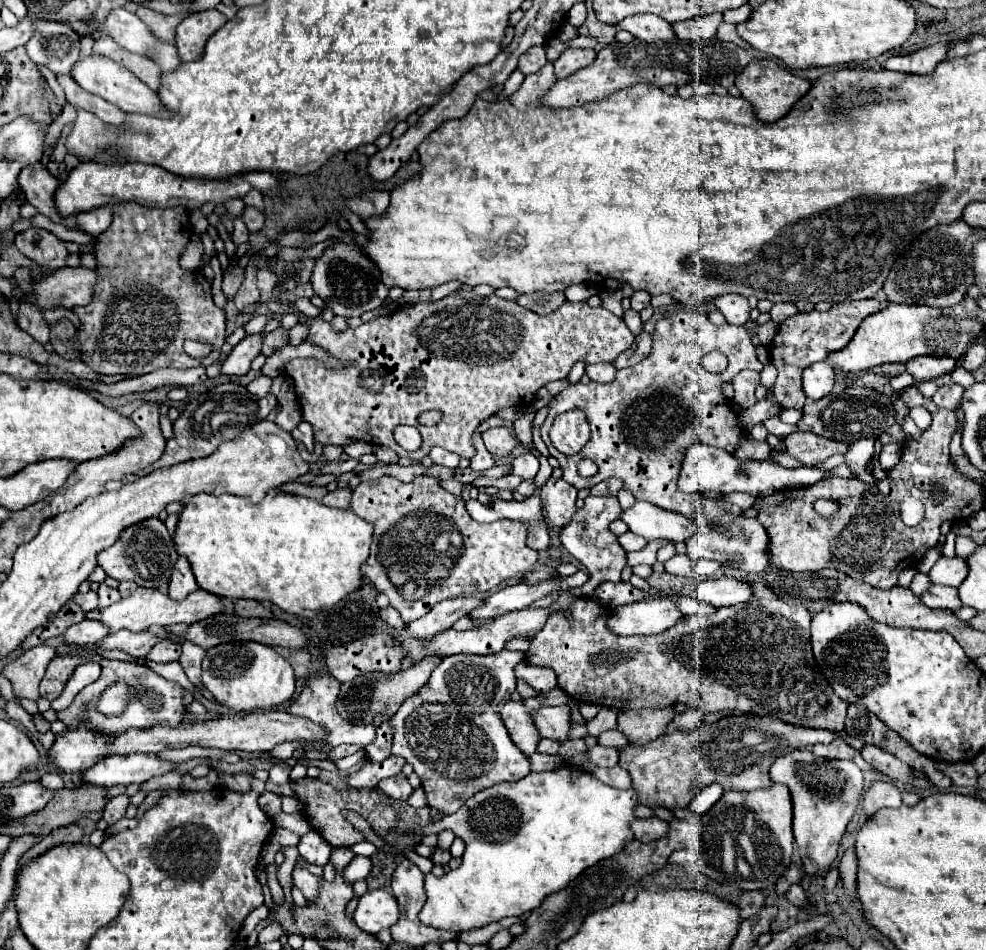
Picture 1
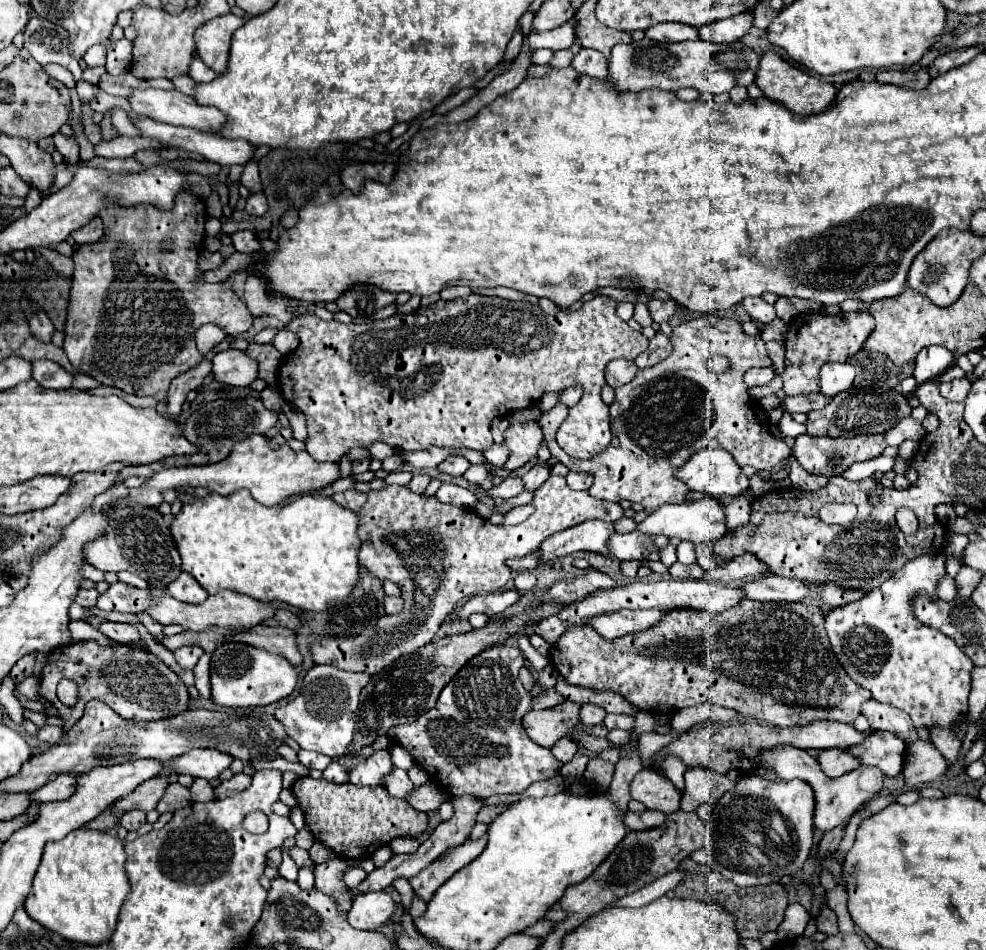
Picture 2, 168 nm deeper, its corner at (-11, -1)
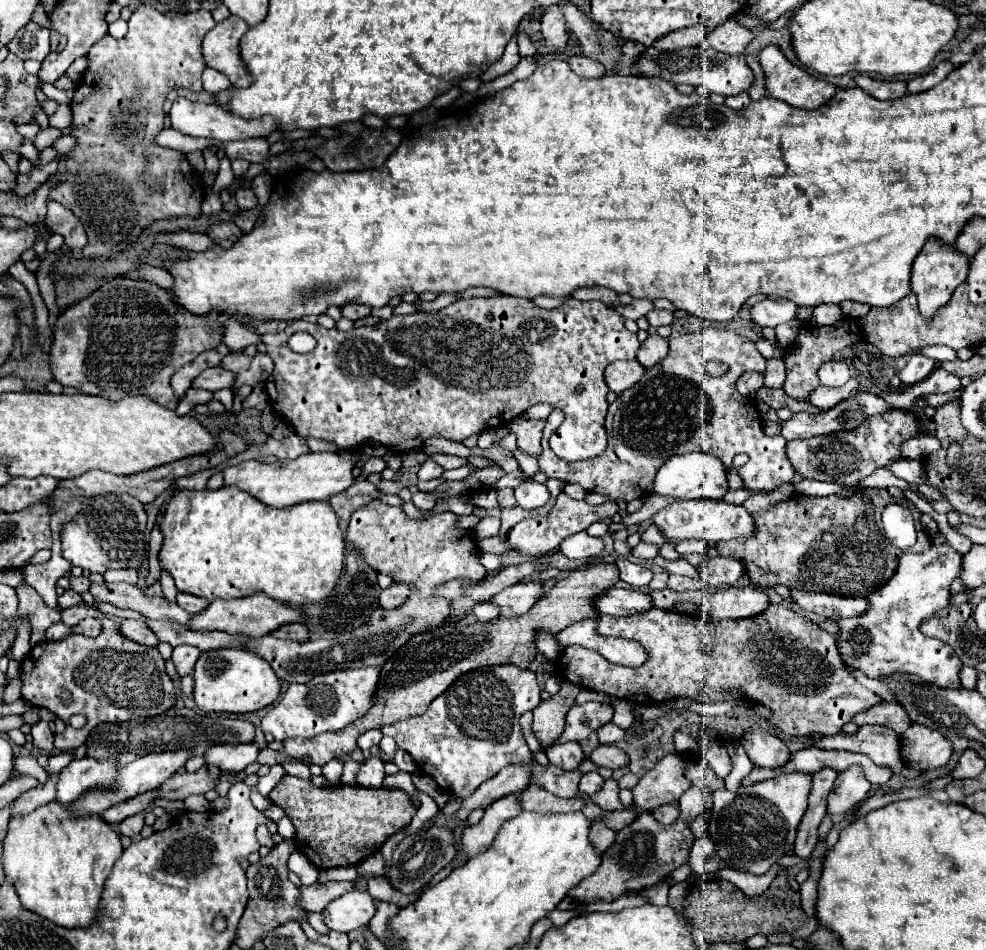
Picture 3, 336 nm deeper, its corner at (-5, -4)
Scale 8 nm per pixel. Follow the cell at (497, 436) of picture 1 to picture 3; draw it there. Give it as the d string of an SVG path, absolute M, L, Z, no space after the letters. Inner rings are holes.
M514 419L508 427L512 433L516 433L518 437L518 447L522 451L526 451L528 455L532 457L538 457L542 447L540 447L540 441L542 441L542 429L544 429L546 421L540 419L540 421L534 421L534 419Z

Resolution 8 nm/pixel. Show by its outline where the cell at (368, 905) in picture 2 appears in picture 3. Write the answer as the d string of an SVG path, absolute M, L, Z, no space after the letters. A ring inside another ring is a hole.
M352 891L352 893L344 893L344 897L338 897L336 901L330 901L324 907L322 917L326 927L330 927L332 931L348 933L366 927L368 921L374 917L374 913L376 913L376 905L370 893Z

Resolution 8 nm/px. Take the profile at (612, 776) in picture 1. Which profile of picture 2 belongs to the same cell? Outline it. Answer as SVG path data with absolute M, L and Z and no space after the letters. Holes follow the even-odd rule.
M642 770L634 776L630 784L630 796L646 804L650 810L658 810L664 814L672 814L674 810L678 810L682 798L672 782L654 770Z

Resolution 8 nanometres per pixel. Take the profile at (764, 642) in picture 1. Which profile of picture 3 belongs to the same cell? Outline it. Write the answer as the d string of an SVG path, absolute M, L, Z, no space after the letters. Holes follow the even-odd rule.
M774 605L768 607L766 613L758 617L748 617L740 621L732 619L712 619L708 615L684 615L676 611L664 611L664 609L652 609L648 613L636 613L628 617L614 617L614 615L600 615L598 625L602 637L626 637L642 643L648 651L648 661L638 667L620 667L610 661L606 661L598 651L582 649L578 645L572 645L562 651L558 663L556 663L556 675L564 681L576 683L584 689L594 689L600 693L606 693L610 697L626 699L634 705L650 705L660 703L676 697L692 697L694 701L724 701L726 691L738 689L742 691L742 697L748 697L764 707L770 707L774 715L770 721L780 727L786 735L798 737L798 733L804 735L836 735L842 725L846 725L856 713L878 705L882 701L880 695L868 691L862 687L854 675L848 671L848 667L840 661L840 653L836 649L836 641L832 635L822 631L816 623L812 623L802 613ZM832 687L830 699L826 699L824 689Z

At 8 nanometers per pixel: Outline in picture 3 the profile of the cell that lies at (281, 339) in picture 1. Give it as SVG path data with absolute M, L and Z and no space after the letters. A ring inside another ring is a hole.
M230 353L222 359L222 369L228 369L236 375L236 383L232 389L238 389L242 385L262 385L268 381L268 377L272 375L274 363L268 355L258 353L256 357L246 357L244 353Z

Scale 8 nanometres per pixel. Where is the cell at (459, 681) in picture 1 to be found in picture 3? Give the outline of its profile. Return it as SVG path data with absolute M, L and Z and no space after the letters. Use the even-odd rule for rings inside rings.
M496 665L496 667L484 667L478 671L470 671L456 679L440 697L436 697L430 707L416 717L396 721L382 729L384 735L390 735L396 739L396 745L404 751L408 751L416 763L416 767L422 773L430 773L432 779L438 783L438 787L456 797L470 797L472 791L476 791L484 781L492 779L504 765L530 765L532 769L531 783L538 783L548 793L556 797L574 799L578 797L578 781L582 777L582 771L564 771L560 767L550 765L542 767L540 764L530 763L530 749L526 745L526 739L520 729L520 717L522 713L534 709L540 705L540 687L536 681L536 675L530 669L520 669L514 665Z

